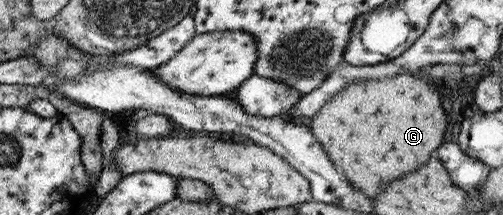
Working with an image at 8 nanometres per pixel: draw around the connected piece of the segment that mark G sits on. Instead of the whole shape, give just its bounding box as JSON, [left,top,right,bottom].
[307,72,447,199]

